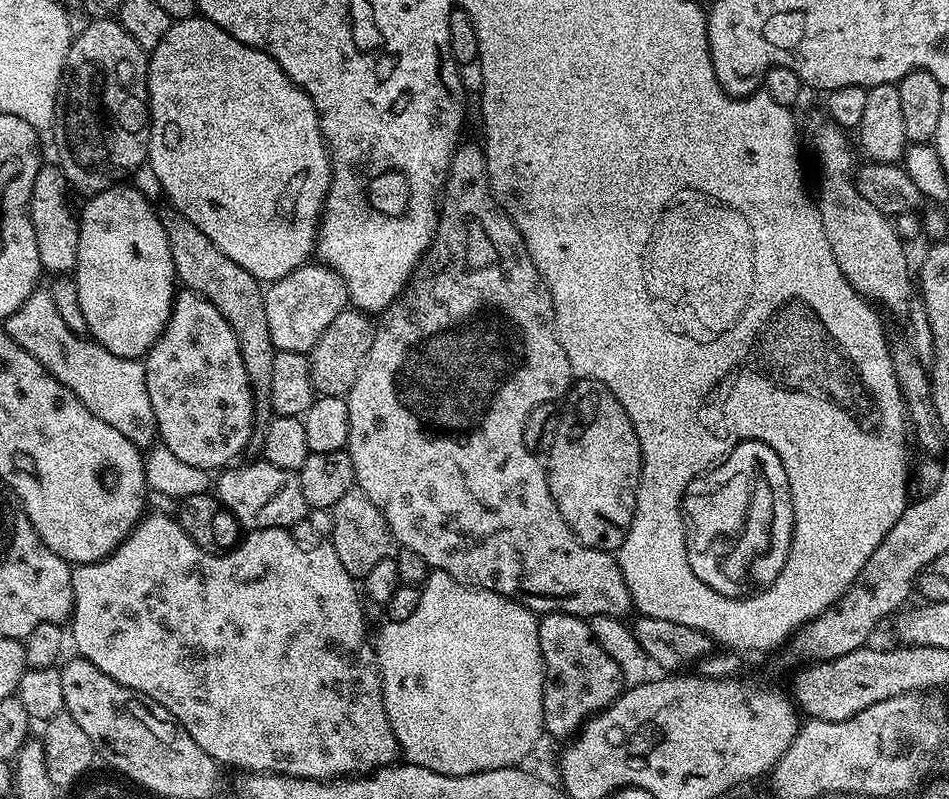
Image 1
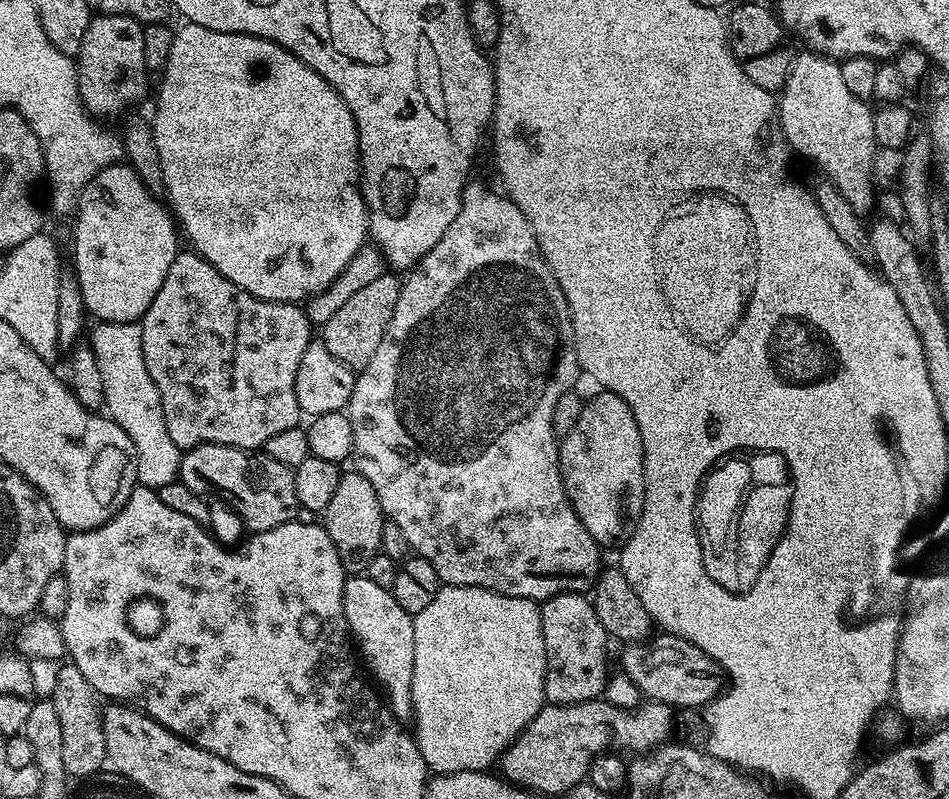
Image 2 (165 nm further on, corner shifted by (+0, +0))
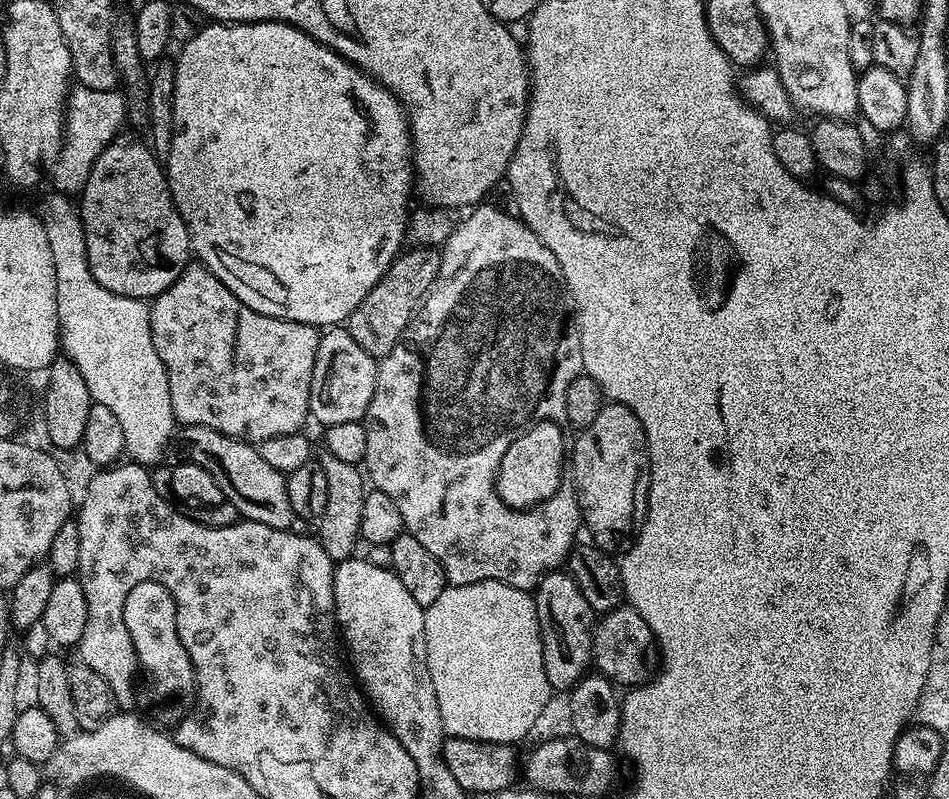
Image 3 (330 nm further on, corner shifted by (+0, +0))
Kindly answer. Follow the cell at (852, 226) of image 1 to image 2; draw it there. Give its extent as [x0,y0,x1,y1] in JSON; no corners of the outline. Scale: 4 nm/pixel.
[778,50,878,214]

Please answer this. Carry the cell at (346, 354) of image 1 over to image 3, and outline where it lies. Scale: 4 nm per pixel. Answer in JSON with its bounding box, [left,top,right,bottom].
[346,247,440,358]

